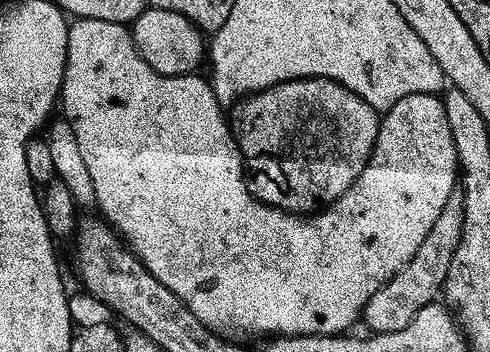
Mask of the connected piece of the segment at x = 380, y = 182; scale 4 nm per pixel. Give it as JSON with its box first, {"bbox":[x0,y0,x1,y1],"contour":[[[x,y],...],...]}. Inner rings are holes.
{"bbox":[61,18,457,336],"contour":[[[81,18],[70,23],[67,32],[67,63],[63,73],[63,88],[61,91],[61,110],[73,132],[77,132],[77,144],[81,148],[81,156],[85,160],[85,168],[89,168],[89,176],[93,176],[93,188],[98,209],[103,209],[102,217],[126,241],[130,249],[143,250],[147,258],[163,258],[167,266],[183,266],[179,274],[175,274],[175,290],[179,290],[177,297],[187,305],[201,320],[201,324],[210,327],[214,332],[224,335],[235,334],[267,334],[266,336],[294,336],[296,334],[333,334],[342,335],[354,322],[360,321],[365,304],[380,288],[409,260],[413,260],[413,252],[421,248],[421,240],[429,236],[429,228],[437,216],[445,208],[449,196],[457,188],[457,155],[453,136],[449,128],[449,120],[445,116],[442,101],[434,94],[414,94],[405,96],[393,104],[382,115],[379,123],[379,138],[371,150],[371,158],[367,167],[357,176],[355,183],[330,206],[312,213],[310,216],[293,214],[278,206],[266,206],[258,202],[249,192],[245,177],[245,159],[239,153],[239,146],[235,136],[231,133],[228,119],[225,117],[224,107],[217,100],[210,81],[206,77],[199,78],[198,73],[182,74],[181,76],[165,76],[149,64],[135,51],[135,41],[131,39],[130,29],[122,22],[109,20],[93,20]]]}

